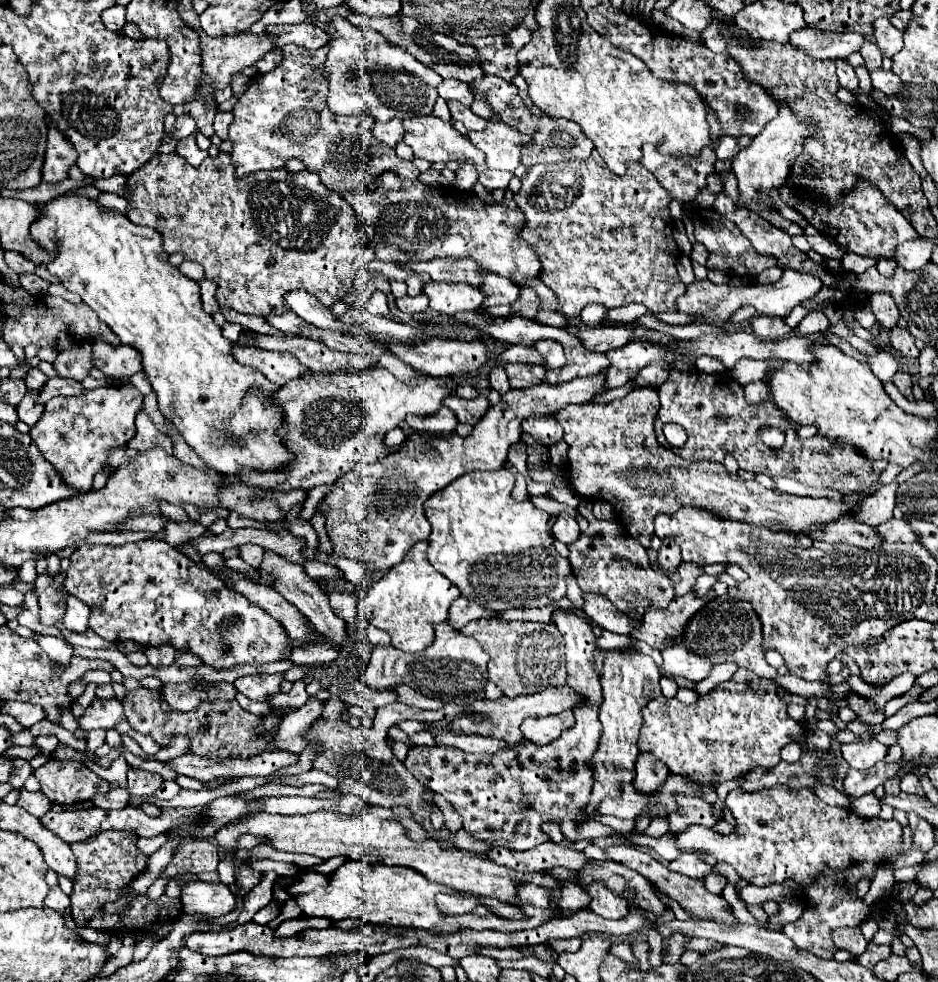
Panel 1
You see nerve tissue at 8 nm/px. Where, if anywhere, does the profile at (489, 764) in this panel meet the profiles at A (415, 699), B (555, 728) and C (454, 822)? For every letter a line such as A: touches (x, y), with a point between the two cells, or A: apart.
A: apart
B: touches (557, 738)
C: touches (453, 806)

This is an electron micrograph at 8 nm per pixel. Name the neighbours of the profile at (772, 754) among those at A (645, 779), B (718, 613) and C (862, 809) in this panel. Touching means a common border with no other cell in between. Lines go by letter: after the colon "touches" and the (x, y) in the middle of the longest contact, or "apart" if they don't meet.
A: touches (657, 759)
B: touches (748, 670)
C: apart

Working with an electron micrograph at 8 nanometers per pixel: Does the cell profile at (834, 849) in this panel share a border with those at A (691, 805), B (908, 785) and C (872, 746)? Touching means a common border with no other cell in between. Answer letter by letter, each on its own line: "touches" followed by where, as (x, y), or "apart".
A: touches (692, 825)
B: apart
C: apart

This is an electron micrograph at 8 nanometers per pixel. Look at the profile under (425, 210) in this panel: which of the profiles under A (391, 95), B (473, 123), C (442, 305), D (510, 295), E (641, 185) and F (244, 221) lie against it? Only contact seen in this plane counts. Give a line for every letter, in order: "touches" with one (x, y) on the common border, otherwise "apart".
A: apart
B: apart
C: apart
D: touches (502, 277)
E: touches (528, 241)
F: touches (348, 203)

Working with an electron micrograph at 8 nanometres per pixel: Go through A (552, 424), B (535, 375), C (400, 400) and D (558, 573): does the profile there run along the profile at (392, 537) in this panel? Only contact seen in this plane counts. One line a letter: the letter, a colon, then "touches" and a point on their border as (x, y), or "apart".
A: touches (533, 416)
B: touches (526, 387)
C: touches (369, 464)
D: touches (444, 487)

